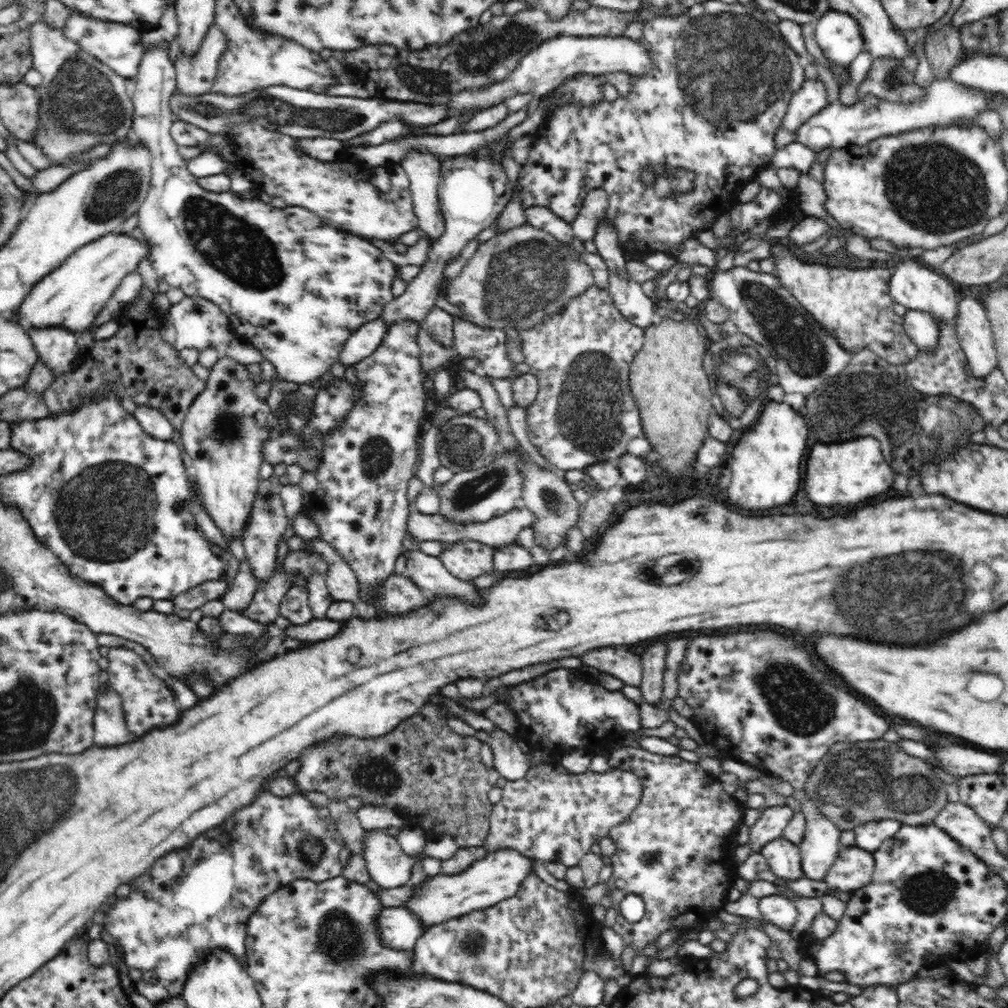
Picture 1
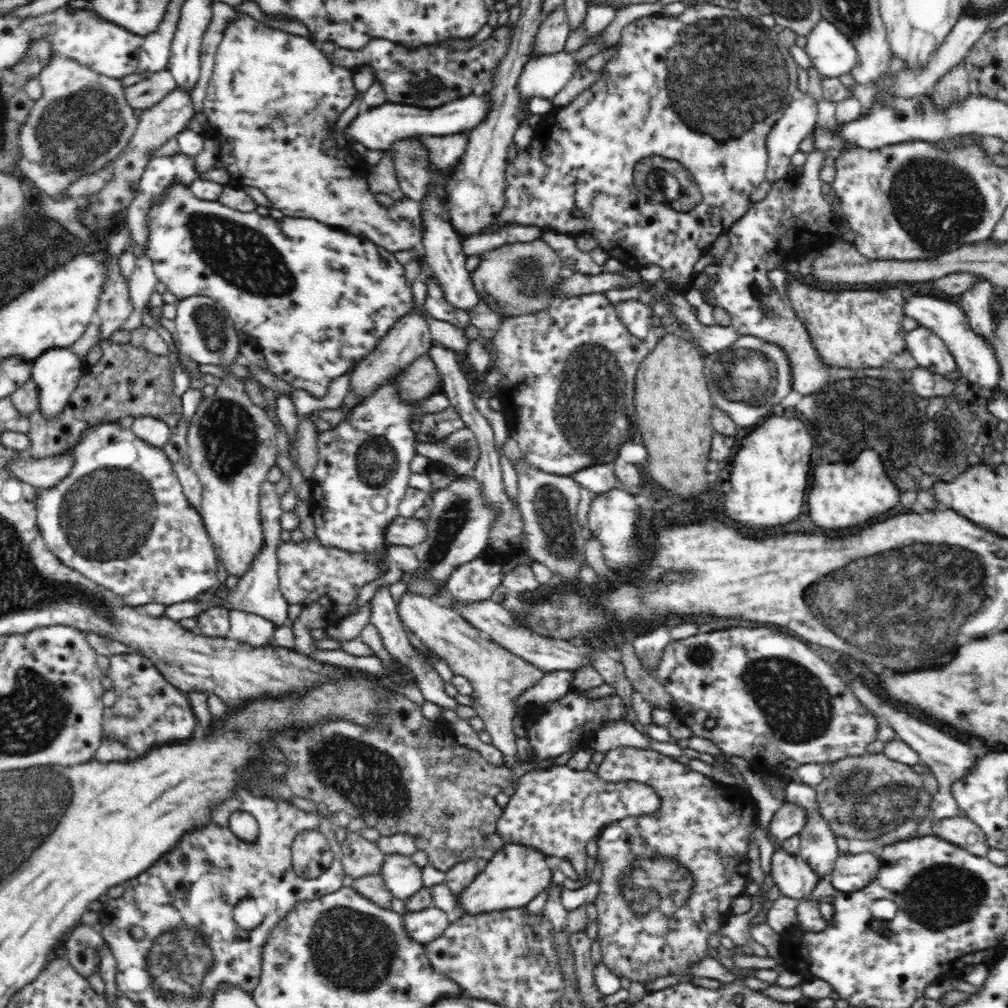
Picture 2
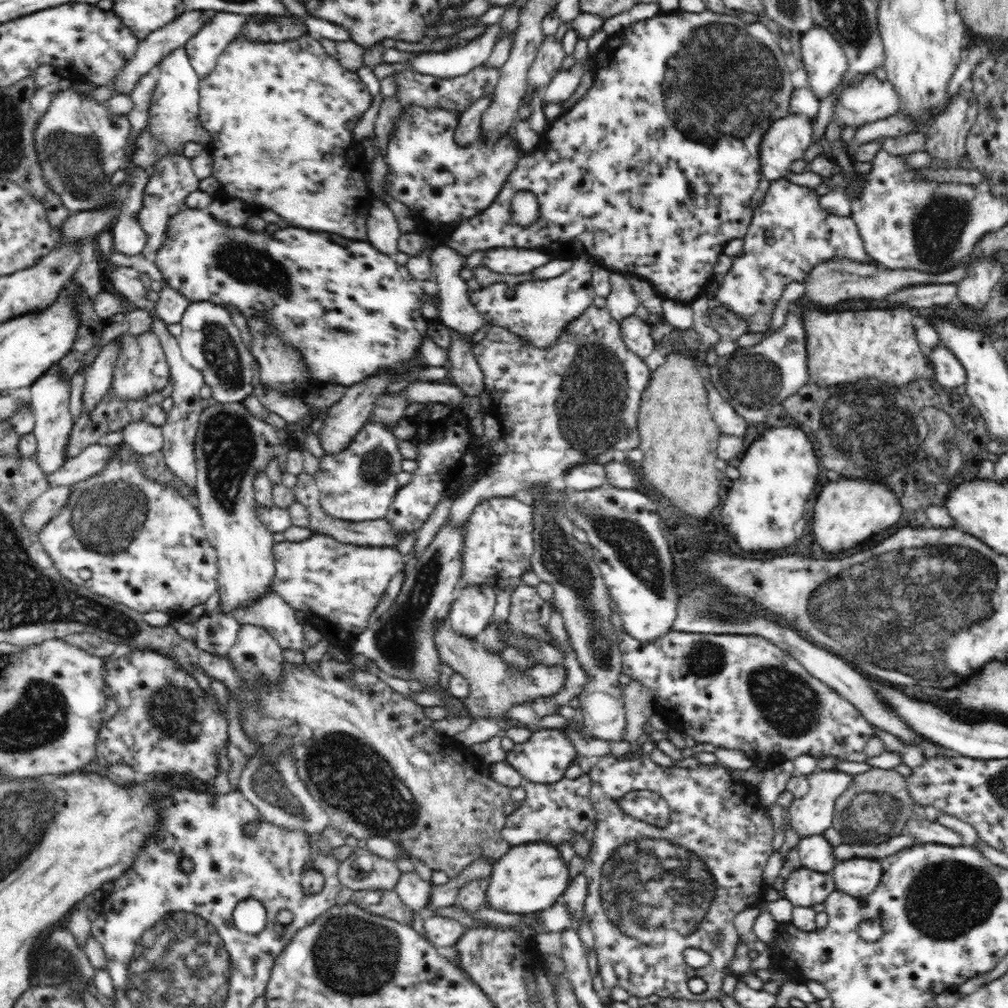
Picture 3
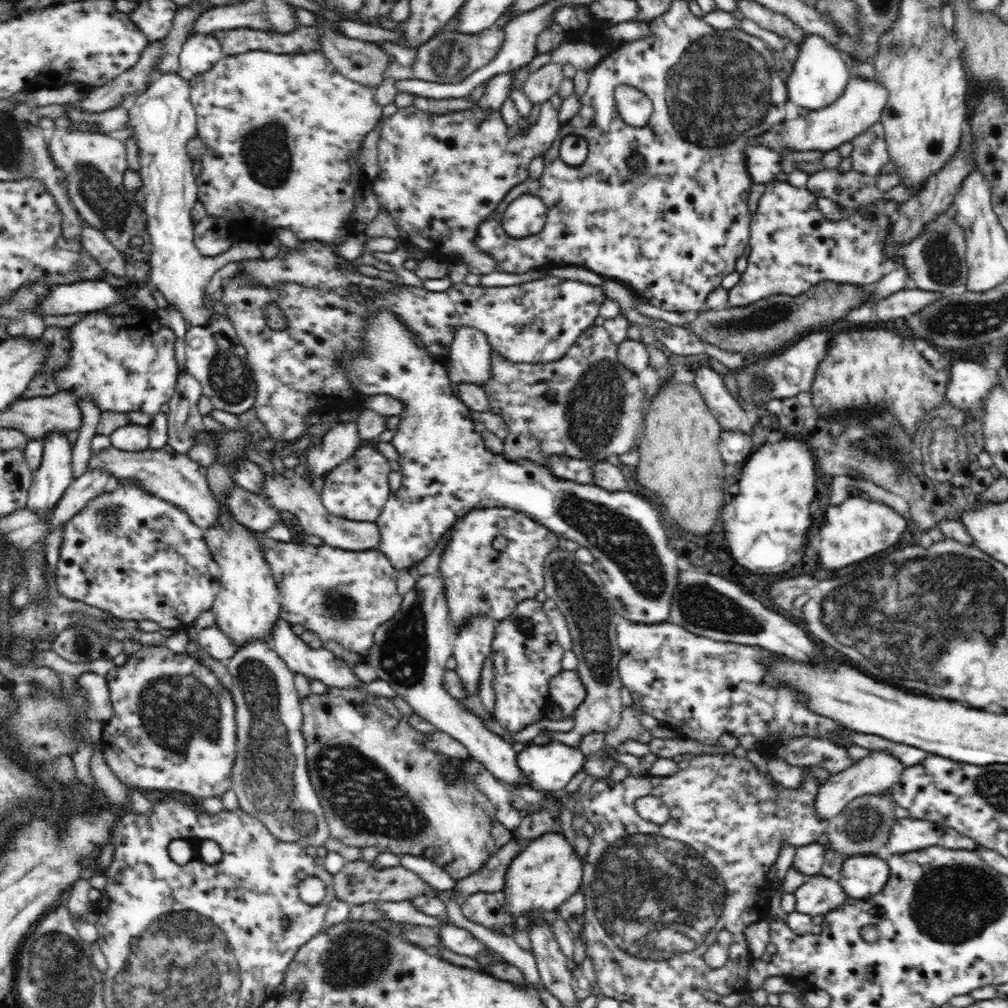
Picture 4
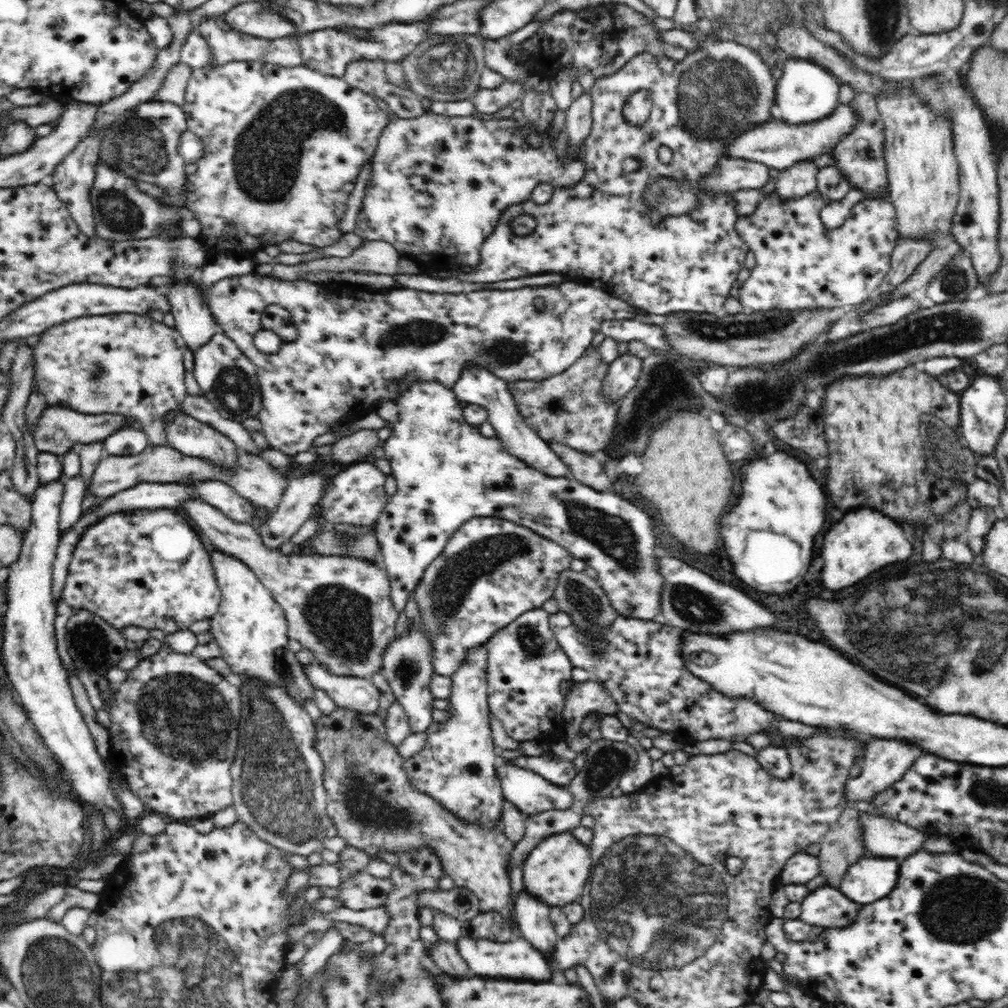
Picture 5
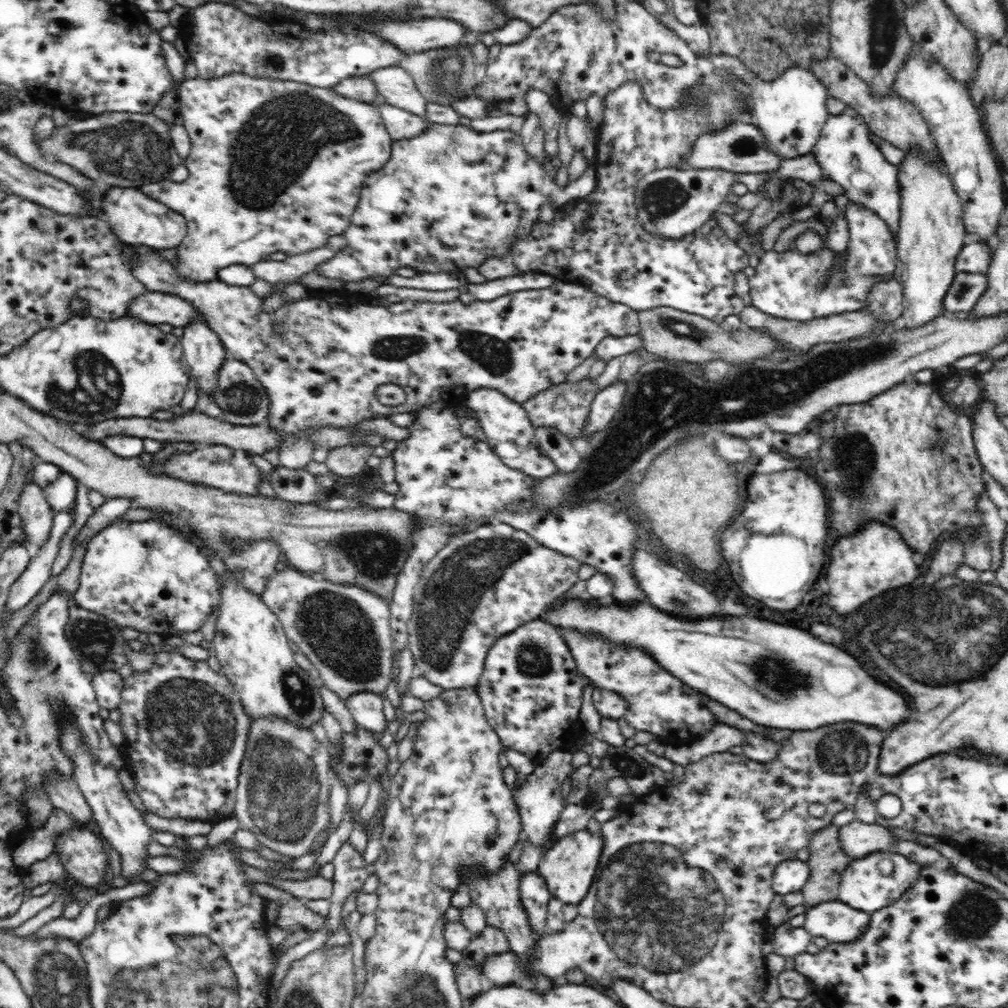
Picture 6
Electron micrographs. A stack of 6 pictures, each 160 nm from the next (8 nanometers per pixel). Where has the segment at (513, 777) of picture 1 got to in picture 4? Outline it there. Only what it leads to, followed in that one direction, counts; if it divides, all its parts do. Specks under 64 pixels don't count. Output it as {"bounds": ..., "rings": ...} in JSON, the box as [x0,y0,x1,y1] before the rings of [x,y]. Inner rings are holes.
{"bounds":[548,670,586,718],"rings":[[[560,670],[548,684],[551,700],[563,712],[563,718],[574,718],[575,710],[586,698],[586,687],[576,670]]]}

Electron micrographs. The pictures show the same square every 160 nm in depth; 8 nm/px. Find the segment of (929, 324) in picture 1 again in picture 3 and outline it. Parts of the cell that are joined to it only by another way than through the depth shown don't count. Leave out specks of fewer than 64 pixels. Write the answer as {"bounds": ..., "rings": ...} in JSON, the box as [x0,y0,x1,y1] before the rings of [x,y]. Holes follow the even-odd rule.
{"bounds":[926,344,966,388],"rings":[[[942,344],[932,351],[926,351],[929,363],[934,369],[934,378],[945,388],[958,388],[965,386],[966,369],[956,356]]]}

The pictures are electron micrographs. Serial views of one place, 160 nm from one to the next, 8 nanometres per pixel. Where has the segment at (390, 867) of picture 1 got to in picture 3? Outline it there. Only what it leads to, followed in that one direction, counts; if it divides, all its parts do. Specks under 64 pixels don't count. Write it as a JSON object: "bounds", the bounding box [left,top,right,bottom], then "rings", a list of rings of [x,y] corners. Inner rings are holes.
{"bounds":[395,870,431,914],"rings":[[[415,870],[409,873],[401,872],[400,880],[395,888],[403,904],[406,904],[412,911],[423,914],[427,912],[430,890],[431,884],[422,880]]]}

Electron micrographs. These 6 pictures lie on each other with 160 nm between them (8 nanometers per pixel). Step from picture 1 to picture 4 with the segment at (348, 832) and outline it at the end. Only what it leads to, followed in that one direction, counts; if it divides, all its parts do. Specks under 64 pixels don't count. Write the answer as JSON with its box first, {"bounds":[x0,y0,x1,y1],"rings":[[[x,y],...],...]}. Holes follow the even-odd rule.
{"bounds":[333,861,436,906],"rings":[[[346,861],[344,866],[333,875],[335,898],[344,900],[349,906],[367,904],[366,902],[400,902],[414,900],[420,894],[436,896],[436,891],[415,872],[395,866],[390,868],[374,867],[373,864],[366,861]]]}

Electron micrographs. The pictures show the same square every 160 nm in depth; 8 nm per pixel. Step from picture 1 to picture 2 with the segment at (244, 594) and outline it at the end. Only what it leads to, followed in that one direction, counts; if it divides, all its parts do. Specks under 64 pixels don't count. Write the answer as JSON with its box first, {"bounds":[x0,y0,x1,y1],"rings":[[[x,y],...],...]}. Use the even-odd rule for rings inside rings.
{"bounds":[228,610,275,646],"rings":[[[230,610],[228,637],[248,646],[268,646],[275,626],[264,617],[243,610]]]}

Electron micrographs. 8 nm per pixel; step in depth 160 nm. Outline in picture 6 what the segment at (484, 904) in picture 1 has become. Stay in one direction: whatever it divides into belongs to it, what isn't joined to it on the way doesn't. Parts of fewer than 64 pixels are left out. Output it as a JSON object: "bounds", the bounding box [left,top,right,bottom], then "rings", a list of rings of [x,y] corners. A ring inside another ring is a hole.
{"bounds":[536,828,604,905],"rings":[[[586,828],[557,840],[541,858],[536,872],[544,878],[553,897],[563,904],[578,905],[595,880],[603,851],[604,842],[601,836],[592,834]]]}

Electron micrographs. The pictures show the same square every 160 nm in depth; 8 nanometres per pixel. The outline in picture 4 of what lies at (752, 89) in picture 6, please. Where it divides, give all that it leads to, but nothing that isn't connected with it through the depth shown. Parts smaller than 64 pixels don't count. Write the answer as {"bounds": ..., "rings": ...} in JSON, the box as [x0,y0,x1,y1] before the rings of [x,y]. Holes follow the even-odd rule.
{"bounds":[786,34,848,111],"rings":[[[805,34],[804,42],[800,46],[797,59],[793,64],[791,75],[786,81],[788,99],[790,103],[814,111],[836,102],[844,93],[848,84],[848,69],[842,61],[841,52],[830,46],[825,38],[815,34]]]}

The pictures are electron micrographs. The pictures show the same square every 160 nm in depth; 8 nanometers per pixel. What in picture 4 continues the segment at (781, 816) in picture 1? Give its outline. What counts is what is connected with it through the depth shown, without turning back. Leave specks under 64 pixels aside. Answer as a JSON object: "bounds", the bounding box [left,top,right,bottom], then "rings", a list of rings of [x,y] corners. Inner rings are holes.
{"bounds":[815,751,904,822],"rings":[[[870,751],[870,753],[854,763],[850,768],[832,774],[831,778],[822,785],[819,785],[819,793],[815,801],[815,808],[819,818],[829,822],[834,816],[843,813],[844,808],[855,799],[862,796],[882,795],[900,780],[904,765],[898,758],[888,751]]]}

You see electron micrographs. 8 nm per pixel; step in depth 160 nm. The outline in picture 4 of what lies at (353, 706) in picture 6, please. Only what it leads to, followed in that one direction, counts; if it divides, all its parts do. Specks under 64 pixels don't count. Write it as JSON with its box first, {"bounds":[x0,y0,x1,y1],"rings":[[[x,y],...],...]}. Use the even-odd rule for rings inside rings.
{"bounds":[270,617,395,699],"rings":[[[282,617],[274,622],[274,628],[270,632],[270,641],[272,647],[278,653],[278,656],[288,665],[288,668],[293,673],[303,674],[308,680],[319,680],[329,688],[361,688],[368,694],[375,694],[376,696],[384,696],[391,699],[395,694],[395,690],[391,686],[379,678],[370,683],[364,683],[360,678],[354,674],[352,669],[341,659],[336,658],[333,652],[327,648],[311,649],[292,631],[292,624]]]}

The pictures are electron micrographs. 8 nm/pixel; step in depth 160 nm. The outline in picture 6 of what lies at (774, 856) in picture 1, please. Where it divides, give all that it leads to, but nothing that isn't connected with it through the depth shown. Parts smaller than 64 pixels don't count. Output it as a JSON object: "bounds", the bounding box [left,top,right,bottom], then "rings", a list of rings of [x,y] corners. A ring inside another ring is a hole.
{"bounds":[803,900,871,944],"rings":[[[839,900],[822,903],[805,913],[803,927],[811,936],[826,938],[829,943],[846,944],[866,932],[871,920],[870,914],[848,907]]]}

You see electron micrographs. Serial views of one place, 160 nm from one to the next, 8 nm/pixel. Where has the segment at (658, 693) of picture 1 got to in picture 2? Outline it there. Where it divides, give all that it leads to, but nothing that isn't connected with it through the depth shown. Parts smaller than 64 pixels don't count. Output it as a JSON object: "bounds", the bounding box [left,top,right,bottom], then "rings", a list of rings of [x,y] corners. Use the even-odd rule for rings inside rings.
{"bounds":[632,626,672,670],"rings":[[[656,626],[646,632],[638,632],[632,638],[636,657],[647,670],[653,669],[660,660],[665,646],[672,640],[668,626]]]}

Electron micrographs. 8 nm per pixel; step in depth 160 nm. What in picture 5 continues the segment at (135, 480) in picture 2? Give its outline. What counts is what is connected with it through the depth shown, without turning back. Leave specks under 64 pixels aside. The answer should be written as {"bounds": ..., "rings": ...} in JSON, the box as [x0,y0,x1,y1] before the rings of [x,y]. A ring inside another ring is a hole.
{"bounds":[62,508,221,634],"rings":[[[174,508],[114,512],[86,528],[72,552],[62,596],[73,609],[89,610],[114,628],[158,628],[166,634],[188,630],[196,620],[211,619],[218,612],[221,601],[211,556],[191,523]]]}

